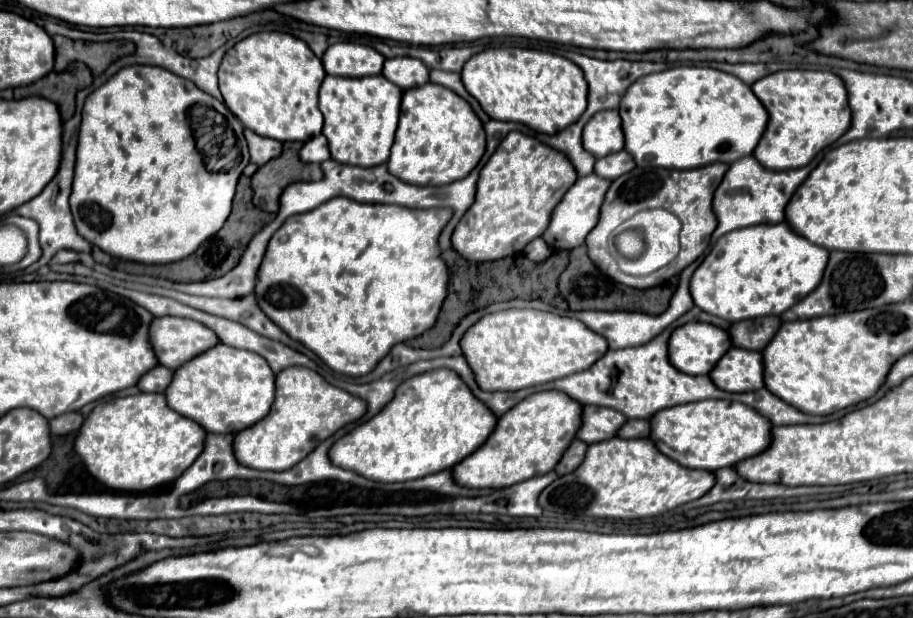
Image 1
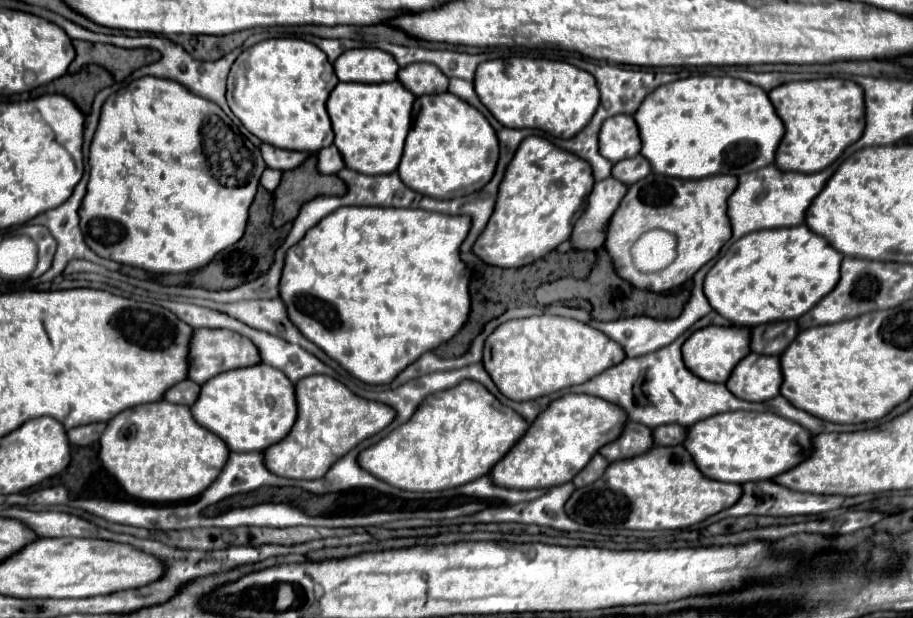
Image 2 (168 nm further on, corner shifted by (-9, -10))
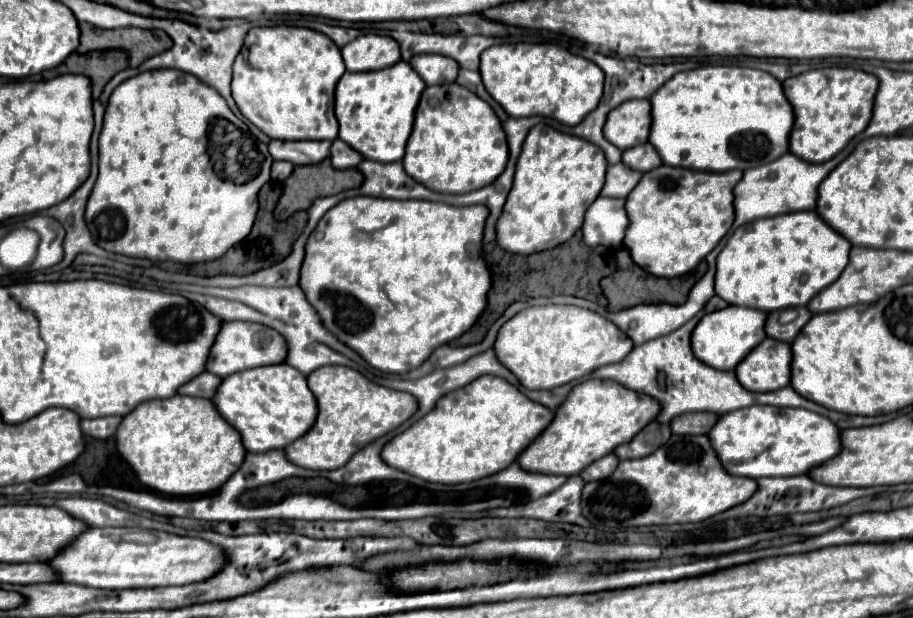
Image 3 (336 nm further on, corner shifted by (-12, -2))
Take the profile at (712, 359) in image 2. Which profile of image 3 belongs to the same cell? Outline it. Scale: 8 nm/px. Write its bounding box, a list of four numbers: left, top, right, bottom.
[694,306,768,370]

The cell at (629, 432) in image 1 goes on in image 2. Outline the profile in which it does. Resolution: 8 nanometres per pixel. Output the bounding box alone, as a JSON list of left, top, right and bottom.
[653,424,685,446]

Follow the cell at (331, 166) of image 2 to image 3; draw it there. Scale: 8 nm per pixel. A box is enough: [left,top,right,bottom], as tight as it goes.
[330,138,364,170]

